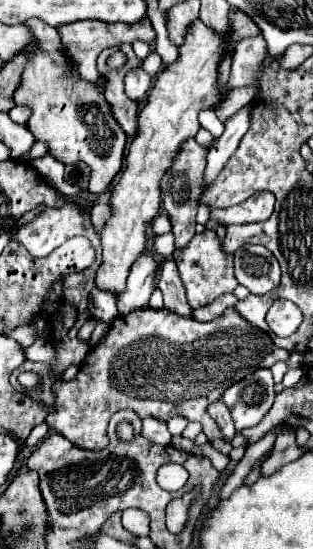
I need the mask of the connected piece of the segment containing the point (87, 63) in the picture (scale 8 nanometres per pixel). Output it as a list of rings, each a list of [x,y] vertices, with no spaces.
[[[143,19],[143,21],[133,23],[133,25],[127,25],[127,23],[103,23],[103,21],[75,21],[75,23],[59,27],[59,33],[61,33],[61,39],[63,39],[65,51],[71,57],[71,61],[77,65],[81,77],[87,79],[87,81],[93,81],[93,83],[103,81],[103,75],[97,69],[97,57],[99,57],[99,53],[103,49],[123,45],[123,43],[131,45],[135,41],[145,41],[145,43],[155,41],[155,29],[153,29],[149,19]]]

